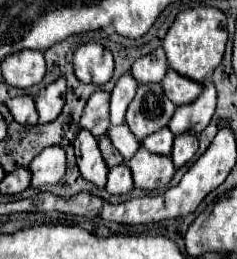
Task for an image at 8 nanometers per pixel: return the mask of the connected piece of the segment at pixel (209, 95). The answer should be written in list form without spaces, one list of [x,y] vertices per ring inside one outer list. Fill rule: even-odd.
[[[205,80],[205,90],[203,94],[187,104],[187,106],[179,106],[175,110],[175,118],[171,118],[171,126],[169,130],[173,134],[201,134],[207,124],[211,122],[213,114],[215,114],[215,108],[217,108],[217,94],[215,94],[215,88],[211,84],[211,80]]]

